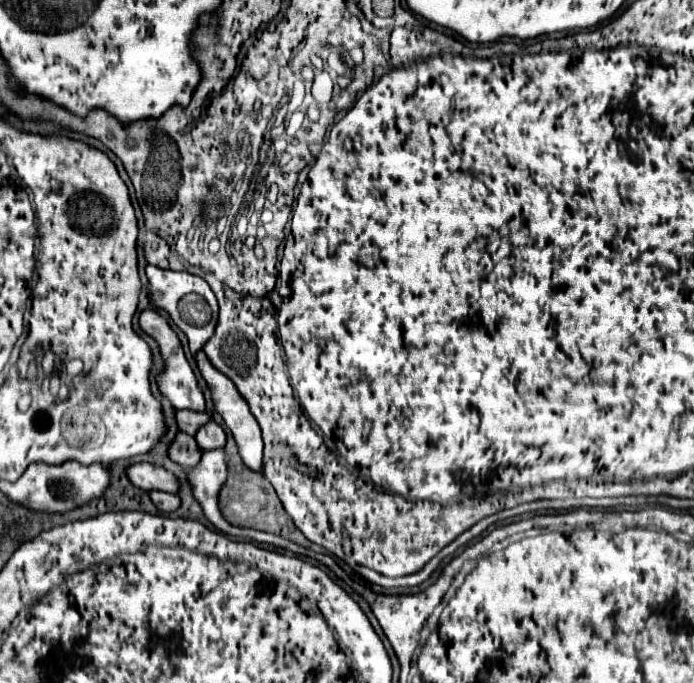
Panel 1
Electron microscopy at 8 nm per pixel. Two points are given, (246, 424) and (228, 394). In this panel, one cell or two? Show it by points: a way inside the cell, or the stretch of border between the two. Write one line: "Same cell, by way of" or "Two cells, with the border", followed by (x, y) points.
Same cell, by way of (235, 409)

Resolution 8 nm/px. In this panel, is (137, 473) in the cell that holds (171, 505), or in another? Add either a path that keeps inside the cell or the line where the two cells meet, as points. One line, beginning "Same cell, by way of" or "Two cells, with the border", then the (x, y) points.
Two cells, with the border (148, 493), (150, 491), (156, 490), (163, 491), (166, 493), (173, 493), (174, 495), (179, 495)

